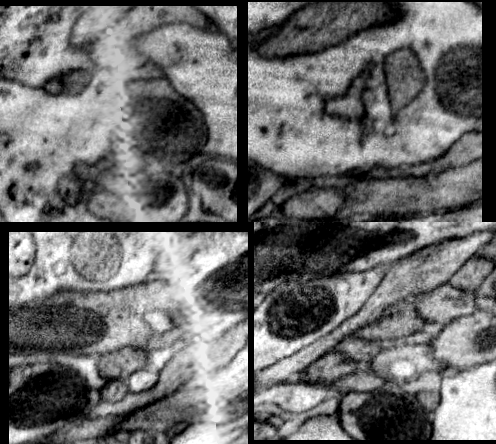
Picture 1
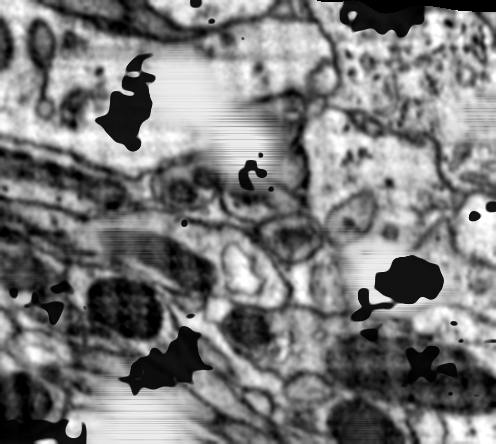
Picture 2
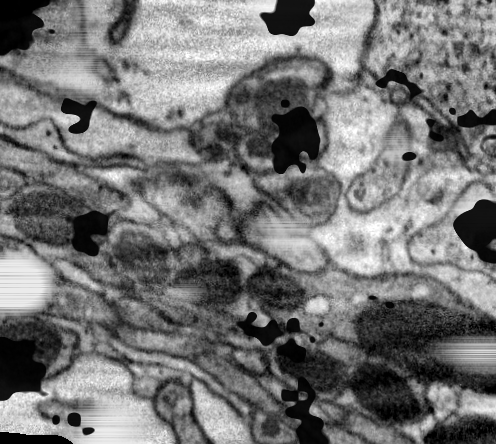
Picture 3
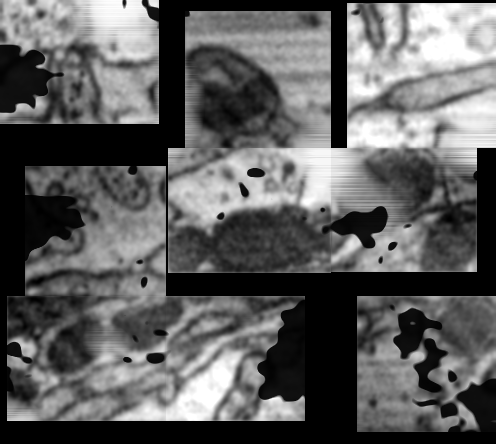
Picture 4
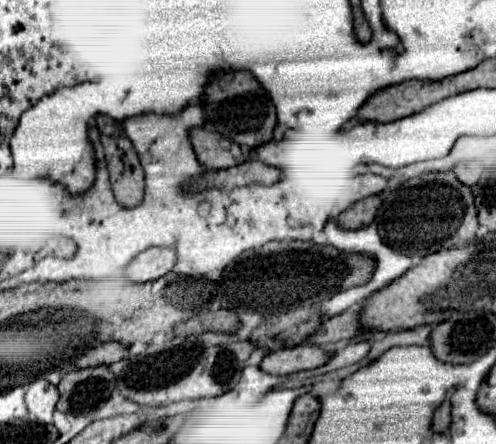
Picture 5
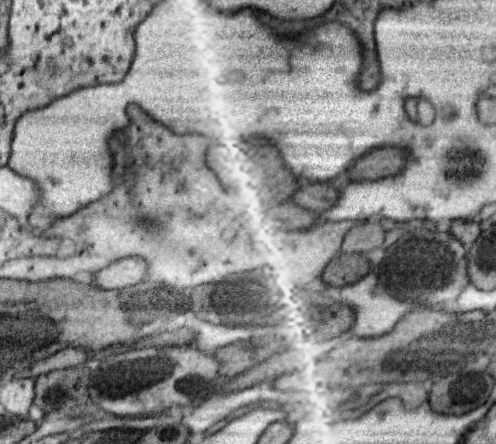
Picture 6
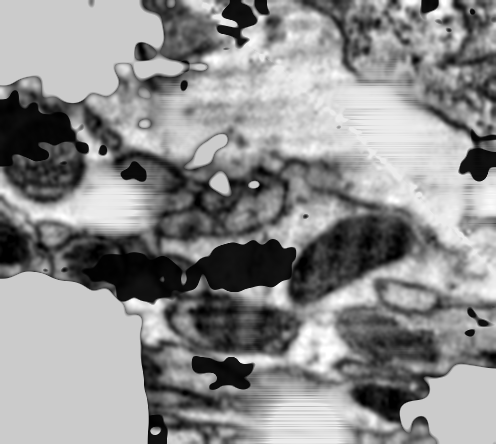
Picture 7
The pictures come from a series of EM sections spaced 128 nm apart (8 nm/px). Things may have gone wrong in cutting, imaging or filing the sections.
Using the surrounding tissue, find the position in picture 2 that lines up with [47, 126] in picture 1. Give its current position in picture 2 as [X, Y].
[379, 163]

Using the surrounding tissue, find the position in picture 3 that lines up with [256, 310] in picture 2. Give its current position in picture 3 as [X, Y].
[276, 266]

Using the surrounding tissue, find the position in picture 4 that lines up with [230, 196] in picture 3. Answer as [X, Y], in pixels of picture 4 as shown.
[241, 155]

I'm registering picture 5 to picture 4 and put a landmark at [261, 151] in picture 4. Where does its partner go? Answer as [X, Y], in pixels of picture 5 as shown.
[277, 185]

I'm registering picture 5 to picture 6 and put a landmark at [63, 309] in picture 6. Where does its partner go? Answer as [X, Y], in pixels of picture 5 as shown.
[76, 313]

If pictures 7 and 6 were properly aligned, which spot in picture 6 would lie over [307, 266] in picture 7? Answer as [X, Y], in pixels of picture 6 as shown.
[194, 245]

